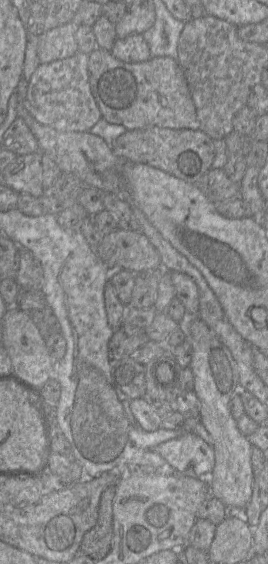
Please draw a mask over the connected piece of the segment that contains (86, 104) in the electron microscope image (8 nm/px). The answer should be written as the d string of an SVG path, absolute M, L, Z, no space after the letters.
M77 52L71 57L39 64L28 80L25 108L42 125L60 132L88 132L101 118L91 93L89 55Z

